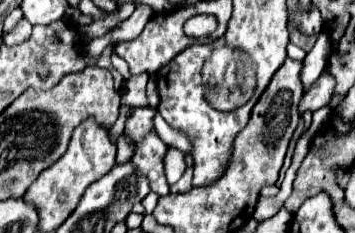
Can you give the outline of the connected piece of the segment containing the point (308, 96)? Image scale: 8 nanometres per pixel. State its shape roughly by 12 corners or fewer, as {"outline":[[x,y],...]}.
{"outline":[[323,75],[303,93],[299,115],[325,107],[331,99],[331,75]]}

